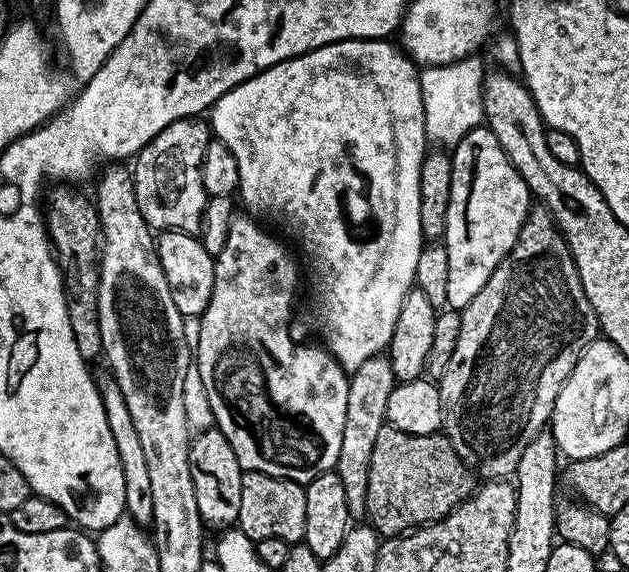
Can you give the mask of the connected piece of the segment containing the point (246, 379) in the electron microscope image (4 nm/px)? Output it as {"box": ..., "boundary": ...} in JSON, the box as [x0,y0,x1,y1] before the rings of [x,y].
{"box":[196,215,350,484],"boundary":[[[238,215],[235,216],[234,220],[230,224],[230,230],[227,235],[226,246],[220,251],[214,262],[214,286],[212,287],[212,299],[208,303],[208,307],[202,313],[200,320],[197,322],[198,325],[198,341],[196,337],[196,372],[200,375],[200,383],[204,383],[204,391],[208,395],[208,407],[212,407],[212,415],[214,416],[214,424],[216,428],[223,433],[224,437],[231,444],[232,450],[235,451],[236,459],[240,463],[242,469],[245,472],[257,472],[262,474],[272,475],[276,478],[288,478],[290,481],[300,482],[306,484],[320,474],[329,473],[337,468],[338,456],[340,455],[340,439],[344,439],[344,419],[346,418],[346,412],[348,411],[348,387],[350,386],[350,378],[347,370],[343,369],[339,365],[338,360],[327,353],[325,348],[319,347],[317,344],[314,345],[297,345],[294,342],[294,337],[290,334],[290,316],[294,313],[294,292],[298,289],[298,265],[290,258],[290,253],[273,237],[273,232],[265,233],[262,229],[263,226],[259,224],[255,218],[249,215]]]}

